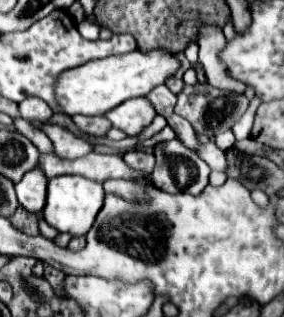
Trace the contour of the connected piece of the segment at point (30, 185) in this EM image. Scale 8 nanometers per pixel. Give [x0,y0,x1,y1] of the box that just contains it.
[16,167,48,213]

